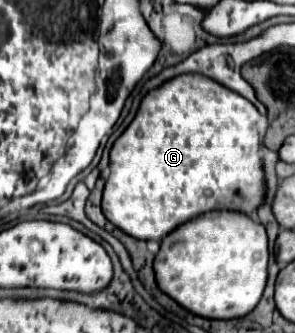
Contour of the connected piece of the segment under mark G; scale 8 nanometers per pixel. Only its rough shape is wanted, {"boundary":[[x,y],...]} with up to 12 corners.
{"boundary":[[200,73],[146,93],[112,145],[102,213],[160,241],[250,215],[248,99]]}

